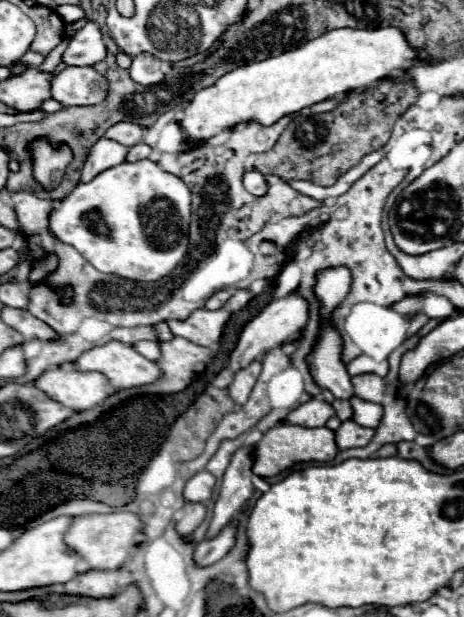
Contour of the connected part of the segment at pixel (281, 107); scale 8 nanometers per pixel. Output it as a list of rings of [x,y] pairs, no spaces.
[[[399,28],[331,30],[295,50],[225,74],[217,80],[217,84],[197,92],[177,122],[191,144],[205,142],[239,122],[259,122],[263,126],[271,126],[279,118],[295,114],[331,96],[347,90],[365,90],[385,74],[401,70],[417,56],[419,52],[409,48]]]

